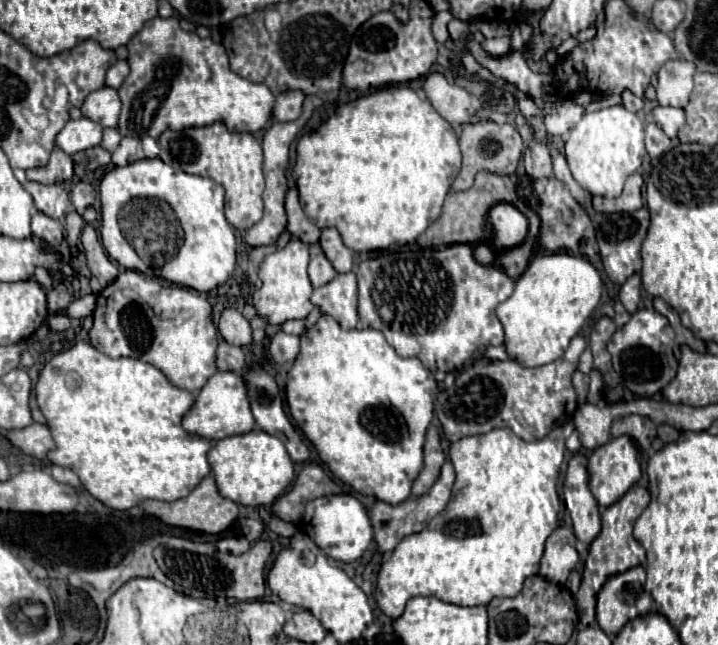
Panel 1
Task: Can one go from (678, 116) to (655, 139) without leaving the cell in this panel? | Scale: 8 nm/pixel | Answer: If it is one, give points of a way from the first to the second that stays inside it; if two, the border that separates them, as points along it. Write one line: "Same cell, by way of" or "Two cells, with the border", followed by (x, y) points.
Two cells, with the border (651, 120), (673, 142)

